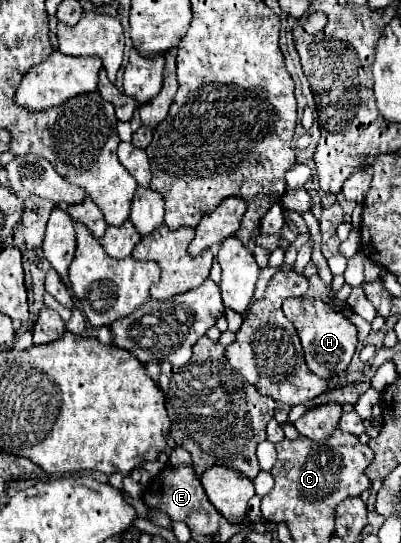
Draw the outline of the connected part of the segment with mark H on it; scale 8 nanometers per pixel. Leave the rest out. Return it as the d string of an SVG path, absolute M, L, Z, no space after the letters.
M308 296L286 300L282 310L284 310L284 316L294 324L294 328L300 336L308 368L316 376L322 376L322 378L326 378L330 374L342 376L344 370L348 368L348 364L354 356L356 344L358 344L356 326L350 324L350 320L344 314L336 312L330 304L316 300L316 298L308 298Z

